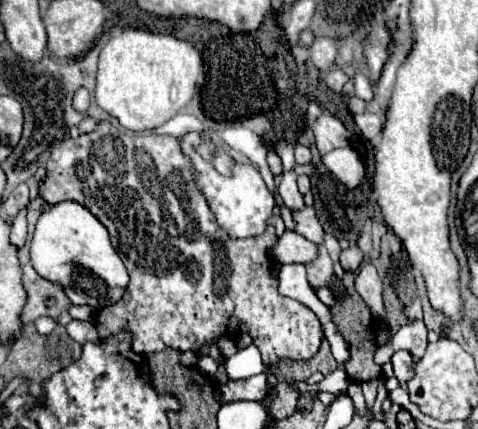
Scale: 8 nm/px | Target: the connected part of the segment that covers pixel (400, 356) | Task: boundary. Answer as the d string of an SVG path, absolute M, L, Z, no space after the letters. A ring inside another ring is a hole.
M396 351L392 357L392 365L394 365L394 375L400 381L402 387L406 387L406 383L414 377L414 359L408 351Z

